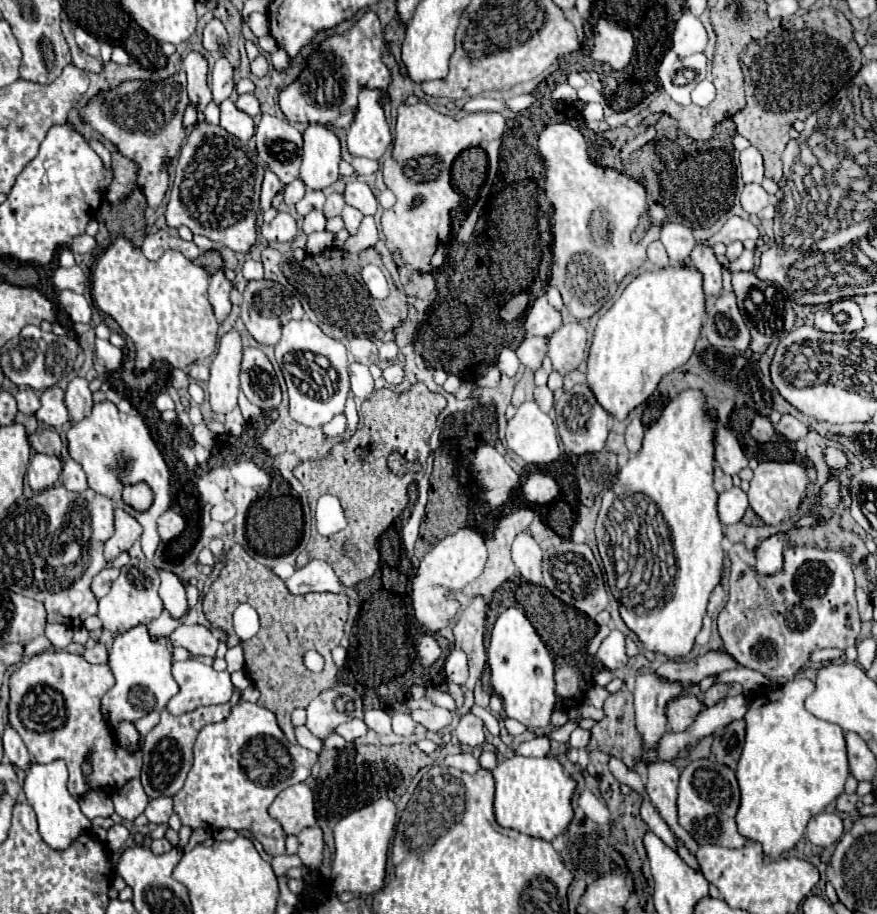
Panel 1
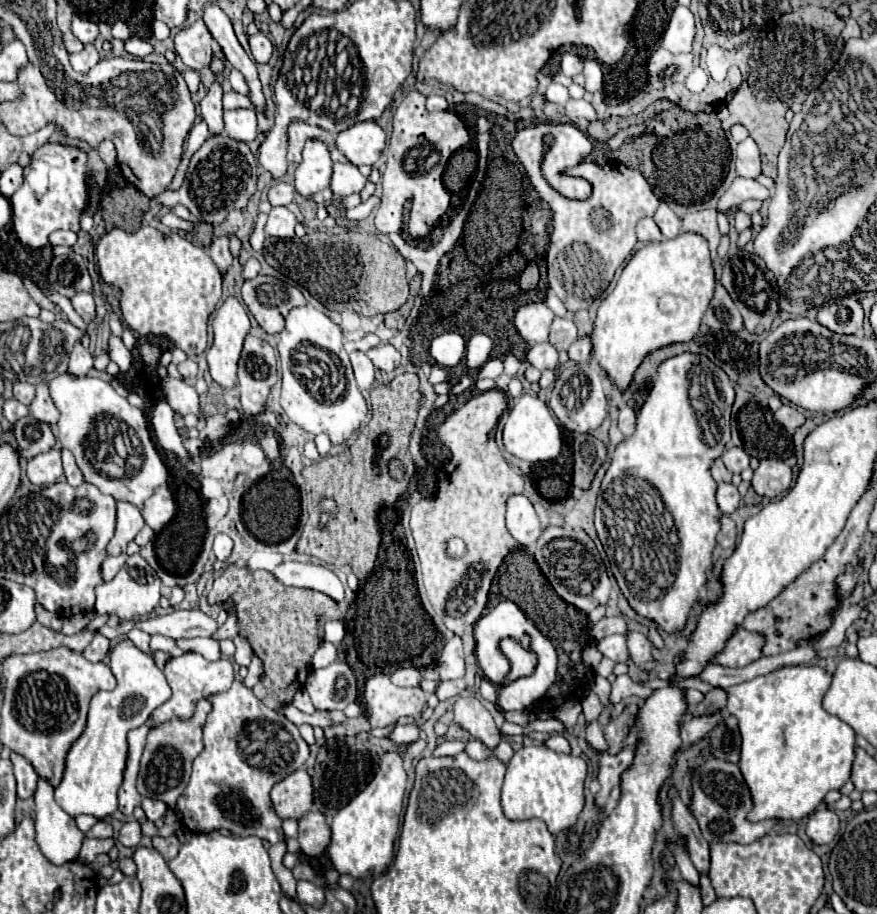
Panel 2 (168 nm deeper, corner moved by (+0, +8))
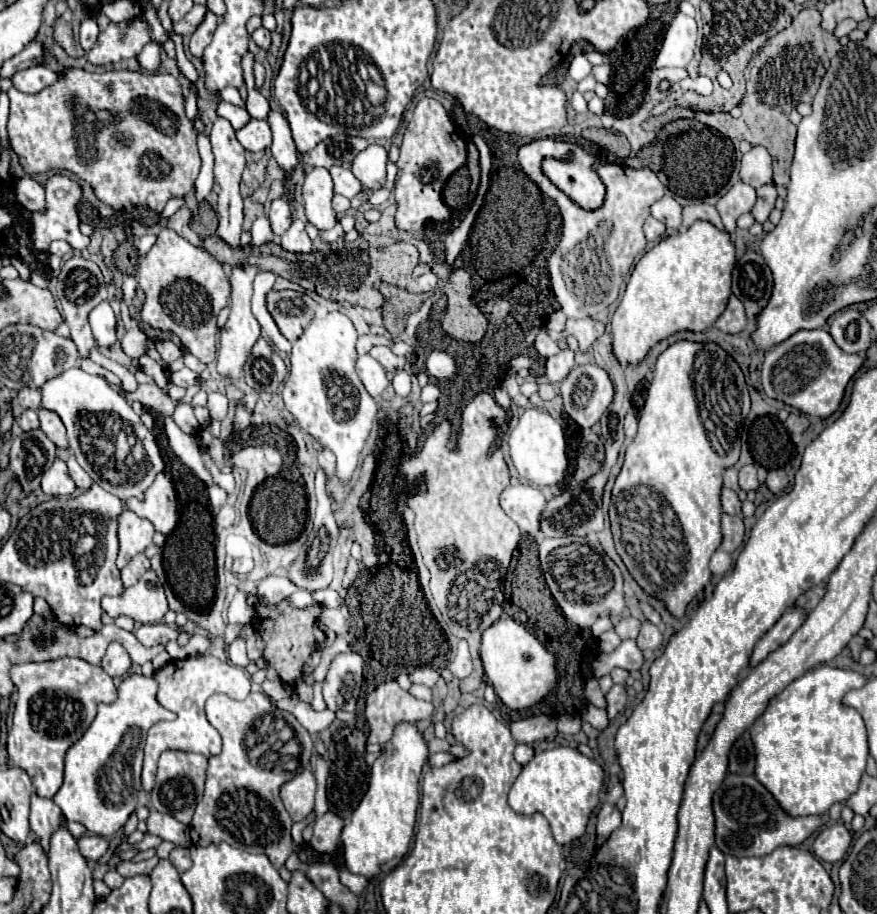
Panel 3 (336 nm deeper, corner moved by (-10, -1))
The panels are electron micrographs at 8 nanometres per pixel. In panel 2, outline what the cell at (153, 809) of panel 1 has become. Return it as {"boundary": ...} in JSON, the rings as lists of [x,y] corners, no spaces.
{"boundary":[[[143,798],[141,806],[143,806],[143,810],[145,810],[147,820],[151,820],[151,822],[157,822],[157,820],[163,818],[165,812],[167,812],[167,806],[165,806],[161,800],[155,800],[155,798]]]}

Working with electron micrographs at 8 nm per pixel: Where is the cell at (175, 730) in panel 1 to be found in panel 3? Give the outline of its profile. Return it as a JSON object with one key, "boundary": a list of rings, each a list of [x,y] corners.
{"boundary":[[[165,751],[159,757],[159,769],[155,787],[151,791],[151,807],[159,813],[173,815],[177,821],[189,825],[193,811],[197,803],[203,797],[203,785],[205,785],[205,769],[207,769],[207,755],[199,753],[185,753],[185,751]]]}

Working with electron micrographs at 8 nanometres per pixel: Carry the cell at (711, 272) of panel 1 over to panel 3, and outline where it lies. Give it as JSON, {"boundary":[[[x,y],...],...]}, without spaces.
{"boundary":[[[693,205],[693,207],[685,207],[683,209],[683,227],[691,227],[695,221],[709,221],[713,223],[717,229],[723,229],[723,223],[719,219],[719,213],[715,207],[711,205]]]}

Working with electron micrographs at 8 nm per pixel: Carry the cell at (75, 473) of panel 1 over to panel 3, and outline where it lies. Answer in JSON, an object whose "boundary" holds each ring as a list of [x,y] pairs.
{"boundary":[[[69,457],[69,459],[67,459],[67,467],[69,467],[69,475],[71,475],[71,479],[75,481],[75,485],[77,485],[79,489],[89,489],[89,487],[93,485],[91,477],[81,469],[81,465],[77,463],[75,457]]]}

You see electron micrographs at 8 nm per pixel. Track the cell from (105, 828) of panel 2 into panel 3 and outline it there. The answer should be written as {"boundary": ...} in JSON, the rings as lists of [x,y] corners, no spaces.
{"boundary":[[[83,835],[79,839],[79,851],[87,861],[97,861],[109,849],[109,841],[99,835]]]}

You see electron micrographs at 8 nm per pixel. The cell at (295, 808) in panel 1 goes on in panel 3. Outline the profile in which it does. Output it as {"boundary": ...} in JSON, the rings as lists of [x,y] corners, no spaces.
{"boundary":[[[311,771],[295,775],[289,783],[281,787],[281,801],[293,821],[303,821],[313,811],[315,789],[317,783]]]}

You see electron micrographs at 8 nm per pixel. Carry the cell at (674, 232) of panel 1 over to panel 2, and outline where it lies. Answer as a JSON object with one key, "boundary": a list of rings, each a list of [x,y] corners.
{"boundary":[[[661,202],[657,206],[657,212],[653,214],[653,220],[657,222],[657,226],[659,226],[659,230],[663,232],[665,238],[675,238],[681,232],[679,216],[665,202]]]}

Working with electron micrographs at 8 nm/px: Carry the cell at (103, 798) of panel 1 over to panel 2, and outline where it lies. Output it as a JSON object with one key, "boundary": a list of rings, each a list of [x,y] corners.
{"boundary":[[[129,640],[119,642],[109,656],[109,668],[117,680],[115,690],[111,692],[97,692],[89,704],[89,720],[83,730],[83,734],[71,744],[67,756],[65,756],[65,772],[61,784],[55,788],[55,800],[57,804],[71,816],[89,814],[97,820],[103,820],[111,816],[117,810],[117,790],[123,780],[125,762],[127,762],[127,732],[133,728],[139,728],[147,722],[149,714],[161,706],[171,696],[171,688],[163,676],[163,672],[155,666],[151,654],[143,654],[139,648],[135,648]]]}

